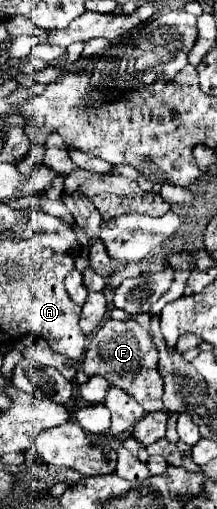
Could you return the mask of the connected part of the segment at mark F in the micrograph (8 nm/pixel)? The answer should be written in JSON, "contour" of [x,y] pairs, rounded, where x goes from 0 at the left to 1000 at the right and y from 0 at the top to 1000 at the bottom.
{"contour":[[[622,627],[594,631],[484,631],[410,666],[401,694],[382,705],[382,729],[401,737],[465,737],[502,756],[558,760],[585,776],[622,780],[668,807],[751,804],[751,741],[733,737],[724,682],[687,650],[668,650]]]}

